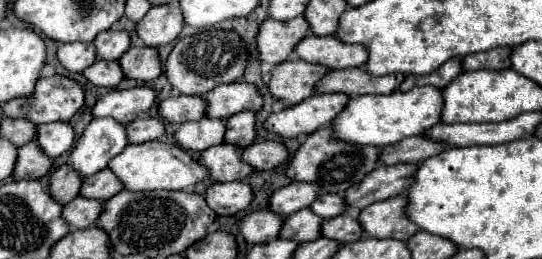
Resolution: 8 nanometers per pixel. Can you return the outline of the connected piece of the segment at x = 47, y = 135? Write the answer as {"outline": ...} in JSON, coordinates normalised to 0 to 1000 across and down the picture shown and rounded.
{"outline":[[[94,471],[68,486],[65,548],[90,610],[105,610],[135,564],[135,533],[138,510],[127,471]]]}

